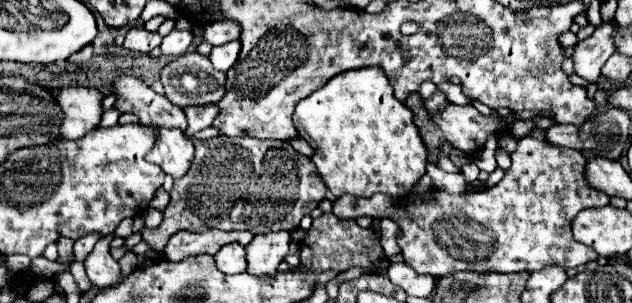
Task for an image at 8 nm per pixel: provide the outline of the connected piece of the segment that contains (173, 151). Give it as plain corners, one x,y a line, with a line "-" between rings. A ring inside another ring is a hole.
156,129
156,143
152,151
146,155
146,161
160,165
170,177
182,177
194,157
192,141
180,129

